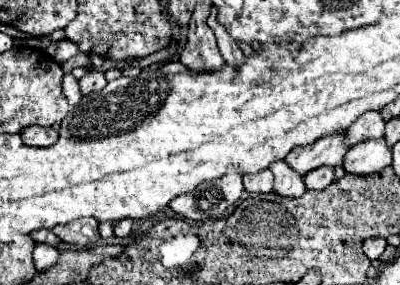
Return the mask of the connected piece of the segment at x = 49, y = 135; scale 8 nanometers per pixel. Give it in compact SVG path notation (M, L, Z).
M27 127L21 131L21 139L25 145L33 145L33 147L49 147L57 141L57 131L51 127Z

